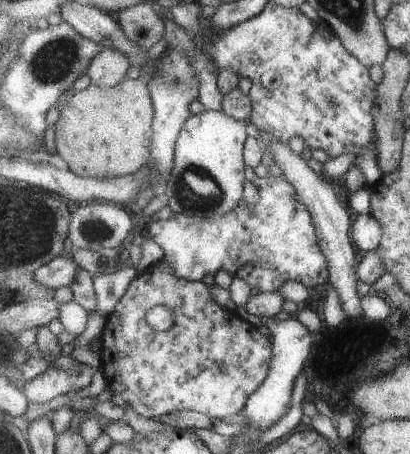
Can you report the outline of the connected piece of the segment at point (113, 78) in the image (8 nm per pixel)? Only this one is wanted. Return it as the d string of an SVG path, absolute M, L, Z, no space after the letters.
M106 47L92 63L89 76L93 84L112 88L126 77L130 67L133 67L133 63L125 52Z

